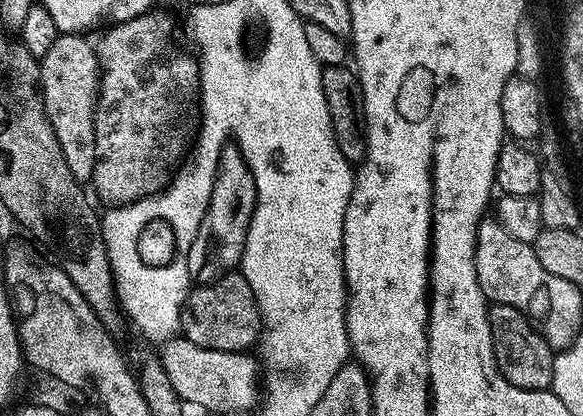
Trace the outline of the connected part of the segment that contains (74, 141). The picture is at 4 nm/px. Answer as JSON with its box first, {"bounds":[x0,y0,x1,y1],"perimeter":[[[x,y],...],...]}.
{"bounds":[38,34,98,184],"perimeter":[[[59,34],[56,44],[52,44],[52,48],[48,48],[48,52],[40,60],[38,67],[38,80],[42,91],[42,103],[44,104],[44,112],[48,116],[48,120],[54,129],[56,140],[60,142],[60,152],[64,152],[64,160],[68,160],[68,169],[71,170],[72,176],[80,183],[86,184],[93,179],[94,164],[96,162],[96,144],[94,143],[94,103],[98,96],[98,52],[93,41],[89,42],[89,37],[82,34]]]}

